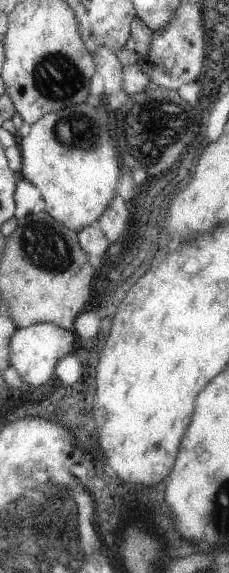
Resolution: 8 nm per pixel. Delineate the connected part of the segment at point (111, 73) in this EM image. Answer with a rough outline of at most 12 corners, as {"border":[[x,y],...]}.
{"border":[[99,47],[94,53],[104,80],[103,97],[124,96],[124,72],[117,55]]}

